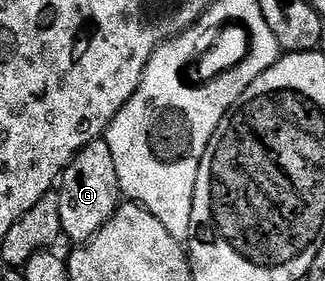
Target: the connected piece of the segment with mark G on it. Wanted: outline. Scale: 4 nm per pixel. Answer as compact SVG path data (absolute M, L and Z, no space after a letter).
M107 141L86 144L70 160L58 179L58 212L62 216L60 229L72 244L83 244L96 235L120 207L122 195L118 184L118 171L114 169L114 156L110 156Z

